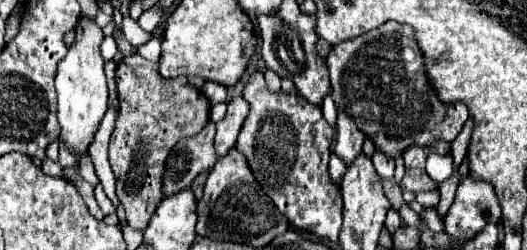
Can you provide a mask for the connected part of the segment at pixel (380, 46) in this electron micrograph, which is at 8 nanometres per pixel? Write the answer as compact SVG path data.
M387 22L369 34L341 42L333 48L327 42L317 40L317 54L327 58L325 62L329 68L331 98L337 110L355 120L359 130L373 140L377 152L383 152L391 158L403 156L405 176L401 180L401 190L421 192L437 188L437 182L425 172L427 152L423 148L429 148L439 140L453 142L469 114L465 104L443 106L437 100L435 90L429 86L427 76L423 74L423 56L411 30L411 26Z

